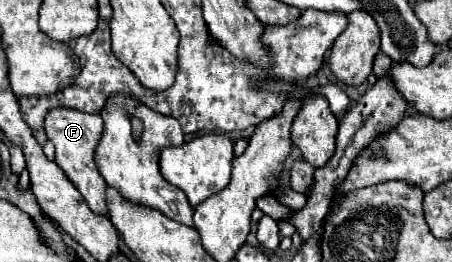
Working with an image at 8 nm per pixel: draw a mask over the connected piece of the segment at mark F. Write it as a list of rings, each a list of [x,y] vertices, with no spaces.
[[[54,108],[52,112],[48,112],[44,120],[46,136],[56,146],[56,164],[64,170],[68,180],[78,188],[78,192],[84,196],[92,212],[98,212],[98,214],[106,214],[106,202],[104,202],[106,180],[102,178],[102,174],[94,164],[94,148],[100,140],[102,128],[104,124],[98,114],[76,112],[72,108]]]

